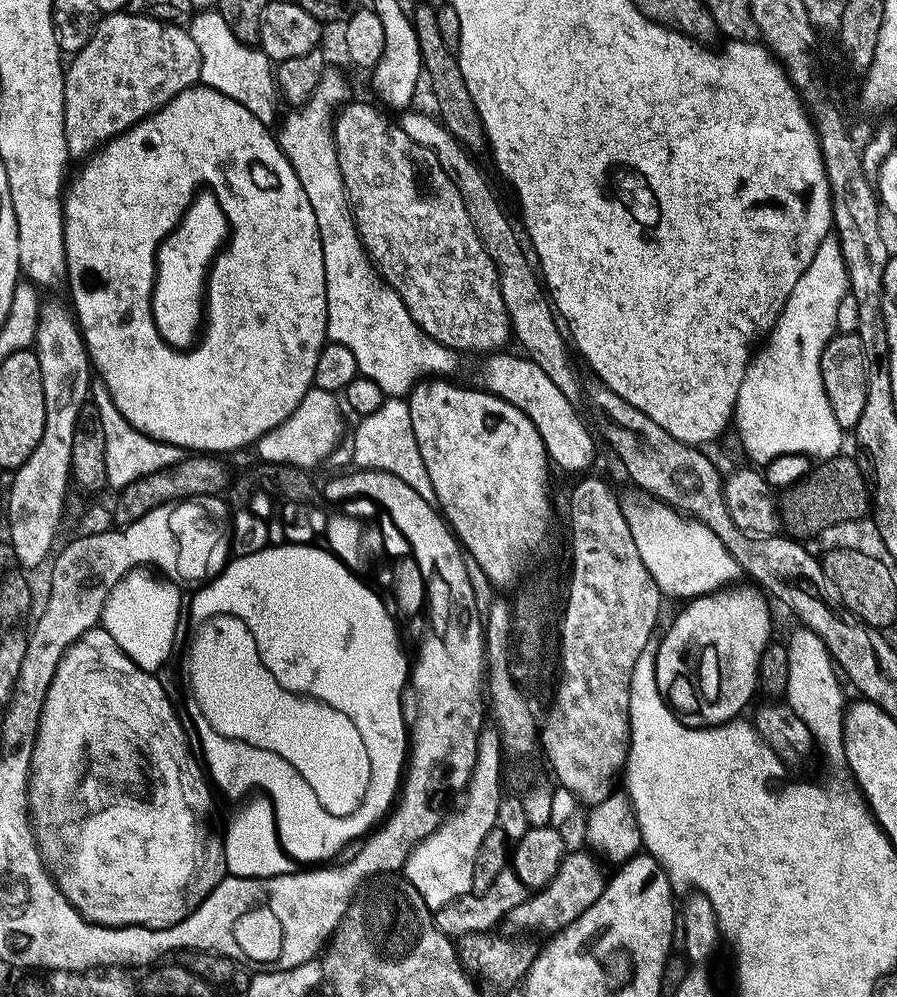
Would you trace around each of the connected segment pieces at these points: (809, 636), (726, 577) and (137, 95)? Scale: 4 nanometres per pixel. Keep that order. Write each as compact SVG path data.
M799 630L787 641L792 669L789 676L787 701L797 712L804 724L813 732L813 738L819 751L824 751L832 760L840 760L844 755L844 688L841 673L834 663L824 640L818 634L807 630Z
M647 501L642 514L627 511L628 525L635 546L660 592L665 596L682 598L684 602L733 587L741 579L740 566L724 547L718 536L699 520L693 520L660 501Z
M108 14L97 23L94 38L67 65L64 85L66 86L66 142L69 157L91 157L104 145L125 136L132 128L144 123L149 116L161 112L182 93L201 83L202 56L197 43L183 27L151 20L131 14Z

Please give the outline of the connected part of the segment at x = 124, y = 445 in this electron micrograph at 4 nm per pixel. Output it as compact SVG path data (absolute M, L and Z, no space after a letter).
M102 382L97 383L90 393L91 403L100 416L102 430L106 434L106 474L108 488L122 490L138 478L146 478L150 474L158 474L175 464L181 464L186 459L185 449L176 448L173 444L163 444L161 440L150 438L145 432L139 432L118 410L114 398L109 394L108 387Z

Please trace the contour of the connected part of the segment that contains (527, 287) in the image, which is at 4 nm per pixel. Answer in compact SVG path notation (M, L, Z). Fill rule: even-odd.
M408 110L399 117L398 123L402 130L406 132L418 143L430 150L438 162L441 163L443 170L454 185L462 191L467 210L475 224L477 236L488 252L488 256L496 264L496 268L501 278L501 288L507 294L518 292L517 297L522 301L529 300L529 297L536 296L536 291L542 287L539 275L526 258L526 254L520 244L520 240L505 212L502 210L497 198L490 190L489 186L480 180L482 174L478 170L475 160L464 145L452 137L450 130L441 124L435 115L427 116L424 112Z

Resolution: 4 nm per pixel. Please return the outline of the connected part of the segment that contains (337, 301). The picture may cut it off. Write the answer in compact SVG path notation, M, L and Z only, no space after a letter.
M332 66L325 67L318 90L312 92L308 103L299 110L292 110L285 118L284 129L278 132L278 143L294 174L298 174L298 182L302 182L306 198L310 198L310 206L314 206L314 218L318 218L322 254L326 258L329 341L351 350L358 361L360 375L370 378L370 382L378 382L385 397L407 398L423 378L453 377L461 357L427 336L415 324L402 298L385 284L364 248L333 140L337 114L351 98L345 76Z

